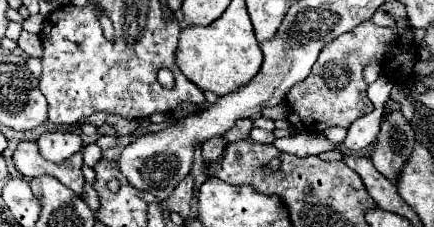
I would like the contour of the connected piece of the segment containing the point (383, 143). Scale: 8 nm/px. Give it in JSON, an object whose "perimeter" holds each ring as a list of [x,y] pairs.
{"perimeter":[[[389,111],[383,115],[375,149],[369,159],[373,161],[375,169],[381,175],[385,175],[395,183],[395,177],[403,167],[403,163],[407,161],[407,157],[411,155],[413,145],[415,145],[415,137],[403,113]]]}

